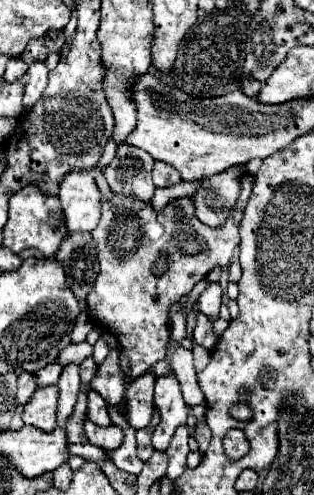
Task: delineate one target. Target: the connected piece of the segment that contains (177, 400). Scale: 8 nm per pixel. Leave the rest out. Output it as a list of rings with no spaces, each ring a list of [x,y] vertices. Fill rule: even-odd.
[[[174,373],[158,377],[154,389],[154,407],[160,411],[160,423],[152,435],[152,445],[156,451],[164,451],[174,437],[178,425],[186,425],[188,407],[182,399],[180,383]]]

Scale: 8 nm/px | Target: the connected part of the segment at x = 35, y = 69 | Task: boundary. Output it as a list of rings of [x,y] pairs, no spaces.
[[[36,59],[26,75],[24,75],[24,81],[26,81],[26,93],[24,93],[24,111],[28,111],[44,93],[46,89],[46,81],[48,81],[48,67],[44,61]]]

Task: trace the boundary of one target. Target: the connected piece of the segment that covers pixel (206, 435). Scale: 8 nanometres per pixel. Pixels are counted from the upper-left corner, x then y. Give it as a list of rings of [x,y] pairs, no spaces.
[[[198,423],[194,429],[194,437],[200,445],[200,453],[204,453],[208,449],[208,443],[210,443],[210,427],[206,423]]]

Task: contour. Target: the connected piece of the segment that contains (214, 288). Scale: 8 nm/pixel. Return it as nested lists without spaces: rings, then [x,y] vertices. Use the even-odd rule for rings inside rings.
[[[210,283],[210,285],[206,287],[206,291],[200,295],[198,303],[200,303],[200,311],[202,311],[204,315],[208,315],[212,321],[218,319],[218,309],[220,309],[220,303],[222,303],[220,283]]]

